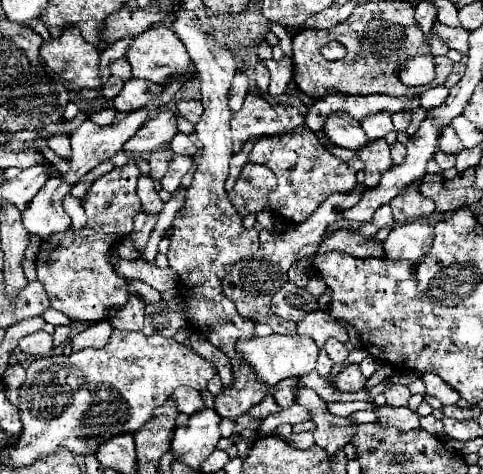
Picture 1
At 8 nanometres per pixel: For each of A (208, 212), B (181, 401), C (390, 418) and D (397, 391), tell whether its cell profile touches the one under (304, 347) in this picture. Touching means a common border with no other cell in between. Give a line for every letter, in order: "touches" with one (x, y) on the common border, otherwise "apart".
A: touches (248, 363)
B: apart
C: apart
D: apart

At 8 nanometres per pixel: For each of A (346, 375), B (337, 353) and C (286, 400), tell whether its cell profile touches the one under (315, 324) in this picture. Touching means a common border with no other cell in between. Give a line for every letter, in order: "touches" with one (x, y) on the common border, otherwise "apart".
A: apart
B: touches (331, 338)
C: apart

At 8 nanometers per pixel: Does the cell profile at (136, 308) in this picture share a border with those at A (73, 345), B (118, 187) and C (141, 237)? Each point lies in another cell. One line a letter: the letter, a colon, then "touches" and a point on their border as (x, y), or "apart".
A: touches (111, 323)
B: touches (118, 309)
C: apart

